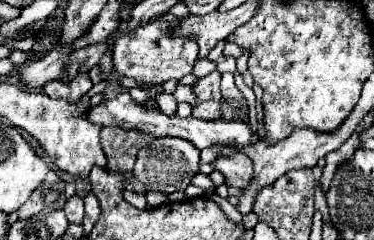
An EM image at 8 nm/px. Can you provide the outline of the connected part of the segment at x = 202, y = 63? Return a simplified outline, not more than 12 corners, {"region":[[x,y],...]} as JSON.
{"region":[[205,58],[195,62],[197,78],[213,72],[216,64]]}

